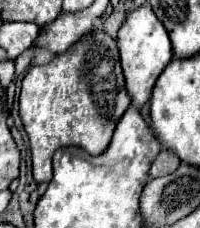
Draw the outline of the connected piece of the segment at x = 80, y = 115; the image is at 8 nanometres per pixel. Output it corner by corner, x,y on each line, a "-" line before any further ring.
104,30
84,36
78,42
78,52
64,52
44,66
32,66
22,80
20,118
30,138
34,180
50,182
52,154
62,146
80,146
90,154
102,154
128,106
130,96
124,86
118,46

